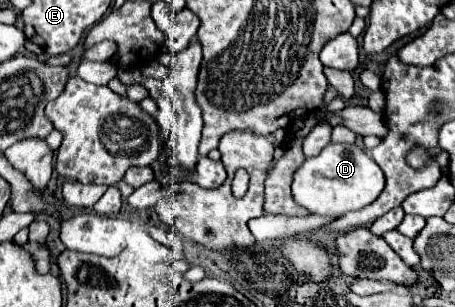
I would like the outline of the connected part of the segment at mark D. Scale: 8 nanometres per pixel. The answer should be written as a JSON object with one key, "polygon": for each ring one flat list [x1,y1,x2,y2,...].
{"polygon":[[327,144,327,148,319,156,307,158,303,162,303,166,295,172,295,178,293,178,293,198,295,198,295,202,299,206,307,208,311,214,333,216,333,218,339,218,339,216,343,216,351,210,359,210,359,208,369,206,371,202,377,200,377,196,381,194,383,188,385,188,383,170,357,144]]}

